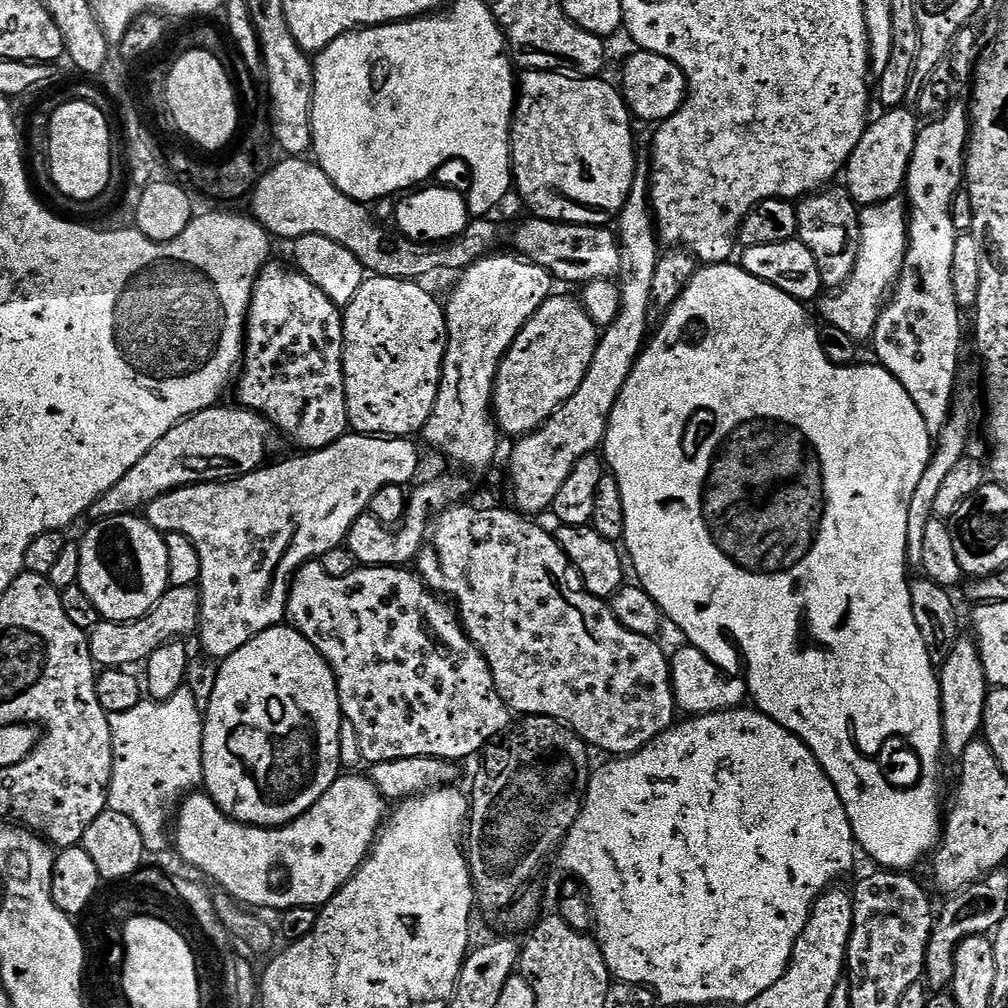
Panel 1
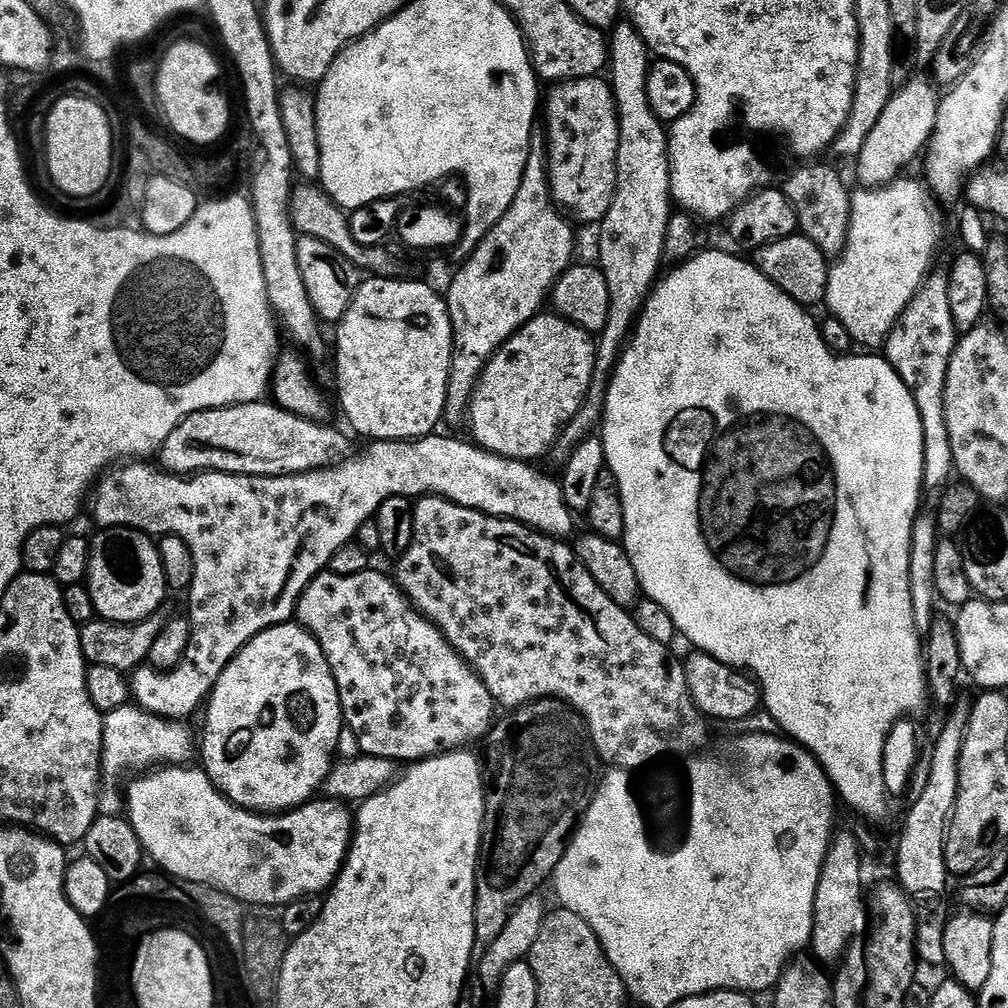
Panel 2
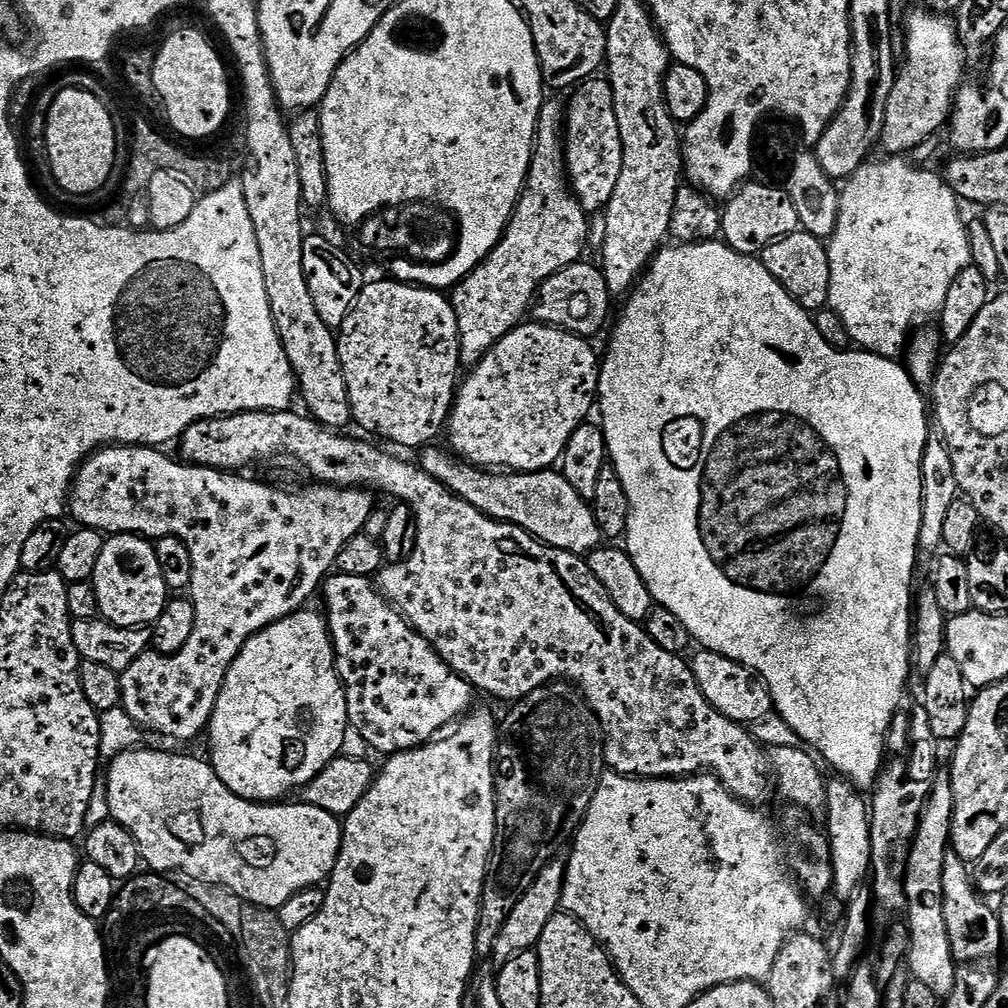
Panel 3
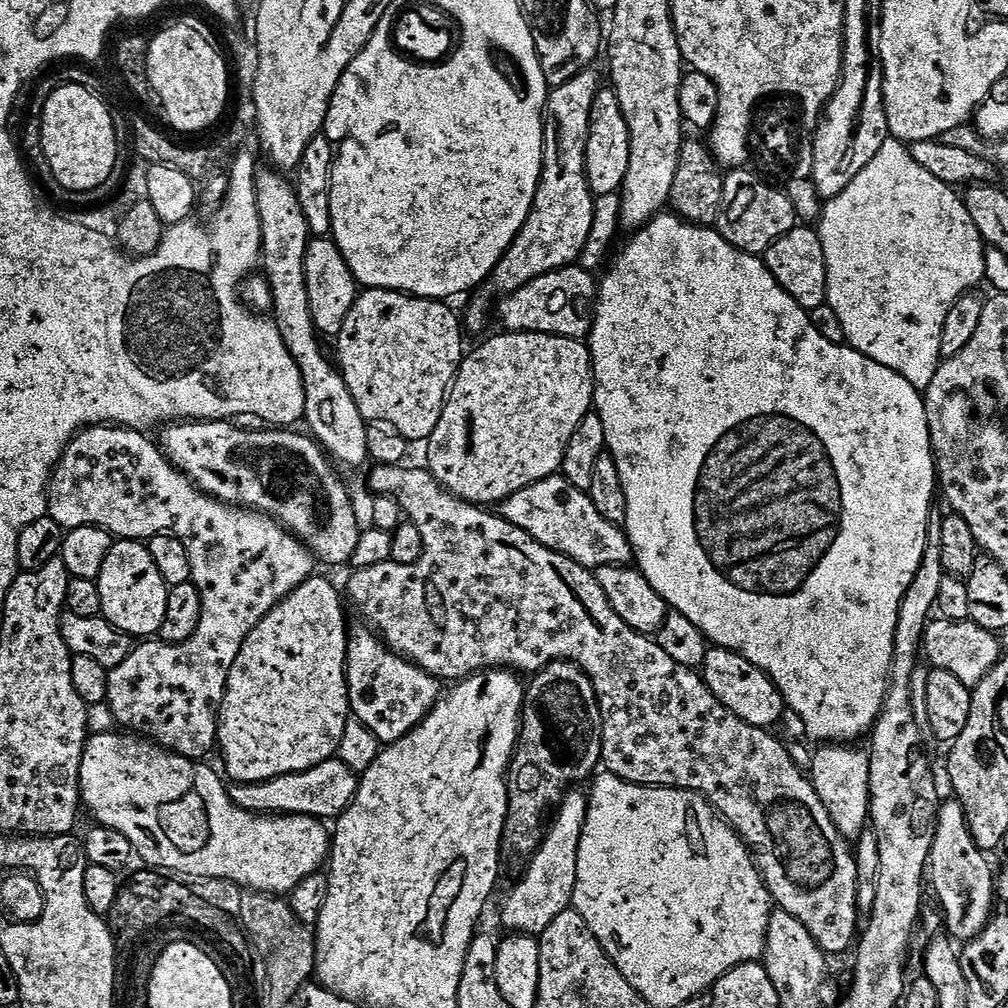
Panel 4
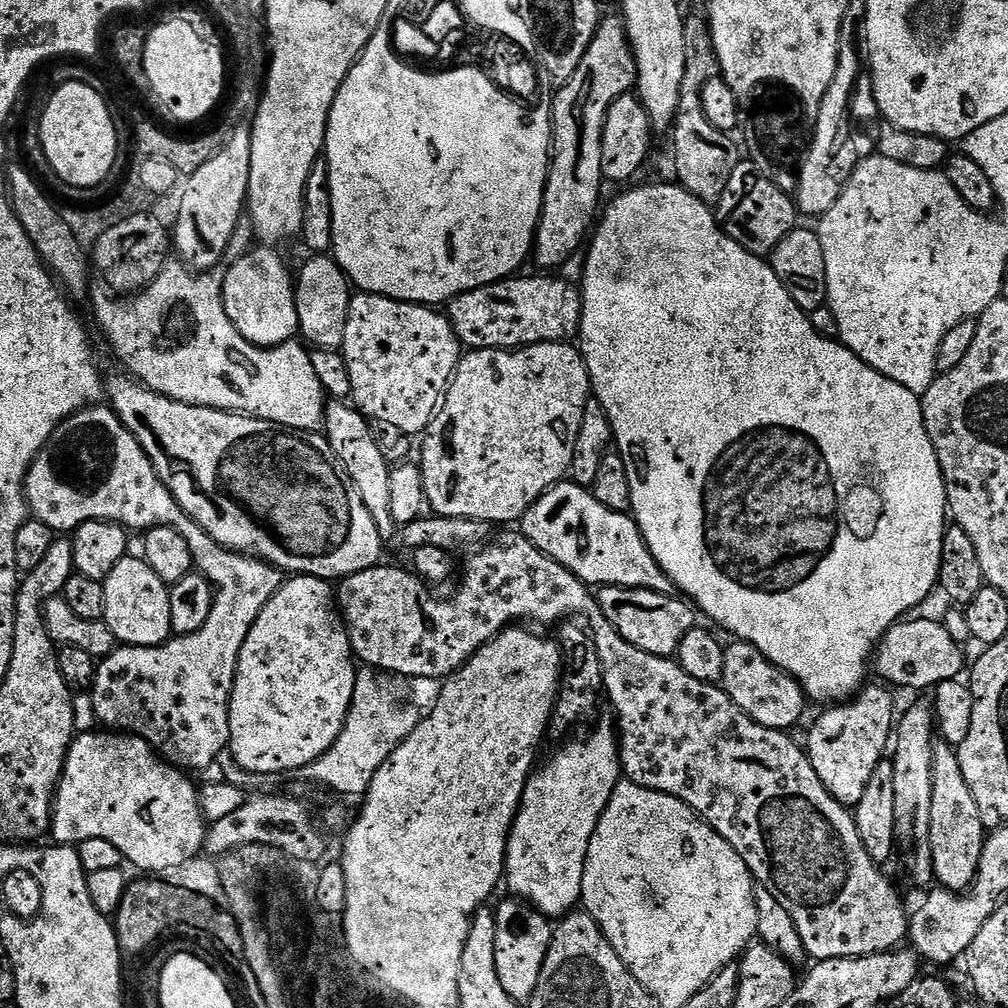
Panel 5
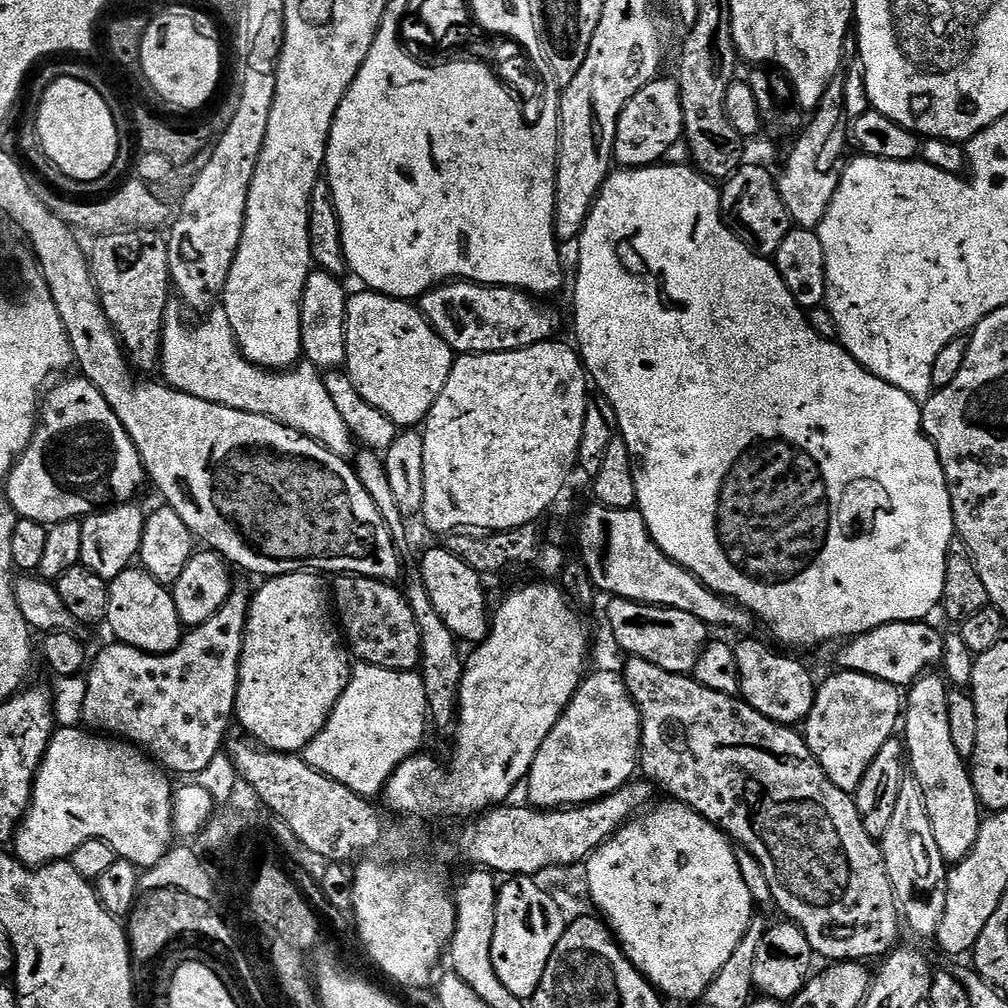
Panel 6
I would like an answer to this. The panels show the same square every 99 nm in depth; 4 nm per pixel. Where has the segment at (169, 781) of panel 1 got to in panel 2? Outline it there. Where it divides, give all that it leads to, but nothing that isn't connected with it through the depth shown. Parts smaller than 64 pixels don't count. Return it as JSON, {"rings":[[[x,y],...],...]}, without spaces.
{"rings":[[[139,706],[103,713],[104,754],[103,779],[120,780],[135,768],[152,770],[157,766],[184,766],[192,756],[192,732],[187,723],[155,716]]]}

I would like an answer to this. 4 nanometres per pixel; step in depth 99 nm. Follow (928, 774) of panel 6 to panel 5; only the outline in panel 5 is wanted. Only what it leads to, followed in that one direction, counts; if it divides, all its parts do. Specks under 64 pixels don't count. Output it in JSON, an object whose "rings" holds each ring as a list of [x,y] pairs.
{"rings":[[[940,742],[932,749],[932,785],[934,794],[930,802],[930,850],[932,875],[939,887],[952,893],[965,893],[975,882],[979,859],[982,858],[986,829],[974,803],[974,794],[962,778],[956,748]]]}

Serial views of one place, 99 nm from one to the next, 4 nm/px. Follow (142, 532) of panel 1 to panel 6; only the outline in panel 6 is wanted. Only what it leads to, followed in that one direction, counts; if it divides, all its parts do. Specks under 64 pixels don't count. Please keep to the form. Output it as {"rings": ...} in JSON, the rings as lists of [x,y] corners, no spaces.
{"rings":[[[140,566],[130,567],[110,581],[106,624],[112,627],[119,643],[153,654],[173,652],[182,639],[182,625],[171,591]]]}

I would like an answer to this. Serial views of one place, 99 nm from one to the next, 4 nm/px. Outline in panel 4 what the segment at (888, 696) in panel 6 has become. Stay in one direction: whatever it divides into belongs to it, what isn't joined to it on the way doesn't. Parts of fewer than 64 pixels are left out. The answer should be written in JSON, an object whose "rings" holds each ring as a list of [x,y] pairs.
{"rings":[[[828,742],[812,752],[810,779],[818,798],[822,798],[822,806],[826,806],[826,814],[838,826],[838,830],[849,838],[861,836],[869,827],[870,813],[870,762],[868,752],[859,752],[856,746],[844,742]]]}

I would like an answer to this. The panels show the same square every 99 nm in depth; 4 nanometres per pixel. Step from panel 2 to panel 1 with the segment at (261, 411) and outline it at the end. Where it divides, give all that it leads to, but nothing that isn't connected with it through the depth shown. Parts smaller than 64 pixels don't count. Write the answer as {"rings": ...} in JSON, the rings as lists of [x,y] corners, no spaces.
{"rings":[[[220,407],[204,408],[172,427],[106,494],[91,504],[87,519],[95,522],[106,517],[131,515],[146,508],[154,498],[175,489],[237,480],[239,476],[265,467],[269,459],[268,443],[274,437],[272,425],[259,412],[248,408]]]}

